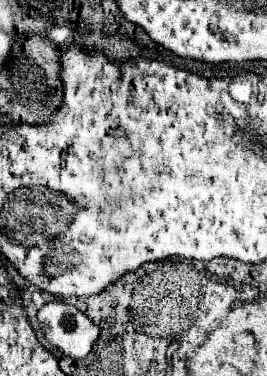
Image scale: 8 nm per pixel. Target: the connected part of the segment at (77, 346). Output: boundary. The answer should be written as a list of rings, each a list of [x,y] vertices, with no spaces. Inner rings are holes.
[[[48,302],[38,310],[38,322],[46,340],[72,358],[86,358],[100,330],[70,304]]]

